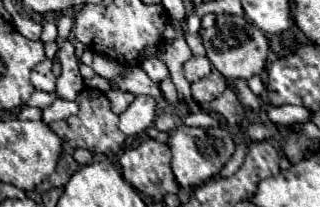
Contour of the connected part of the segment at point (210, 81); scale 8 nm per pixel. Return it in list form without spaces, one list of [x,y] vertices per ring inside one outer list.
[[[210,74],[210,76],[202,78],[200,82],[194,82],[192,84],[192,98],[198,104],[210,102],[216,96],[220,96],[222,92],[224,92],[224,78],[218,76],[218,74]]]

